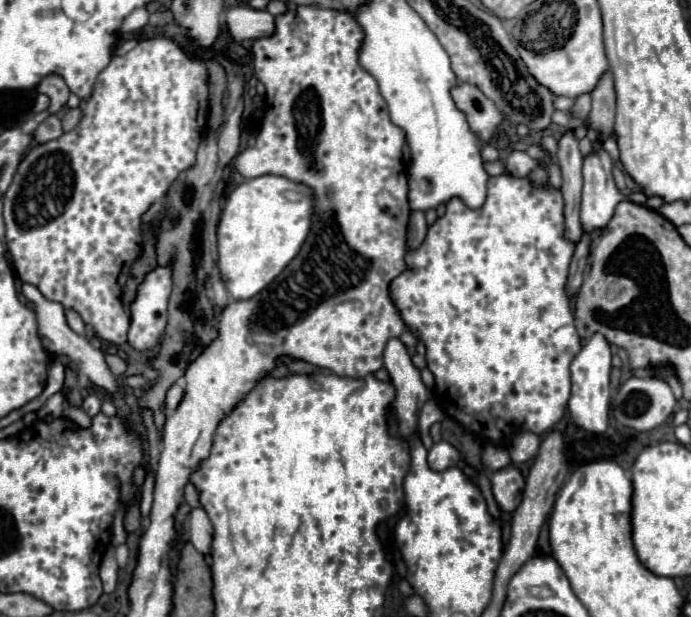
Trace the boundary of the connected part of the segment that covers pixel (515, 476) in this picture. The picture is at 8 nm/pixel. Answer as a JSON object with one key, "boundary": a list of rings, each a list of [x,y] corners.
{"boundary":[[[509,465],[509,467],[493,473],[489,479],[491,479],[493,497],[499,505],[499,509],[507,509],[507,513],[513,513],[517,509],[517,505],[521,503],[521,493],[523,493],[523,485],[525,485],[519,469],[515,465]]]}

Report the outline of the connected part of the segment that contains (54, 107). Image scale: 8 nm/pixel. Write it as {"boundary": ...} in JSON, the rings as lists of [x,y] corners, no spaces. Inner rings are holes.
{"boundary":[[[49,75],[44,78],[37,87],[37,91],[49,95],[49,113],[57,113],[67,103],[67,97],[69,97],[69,89],[59,75]]]}

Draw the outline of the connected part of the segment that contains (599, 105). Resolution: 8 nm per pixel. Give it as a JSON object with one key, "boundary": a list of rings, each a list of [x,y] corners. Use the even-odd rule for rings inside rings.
{"boundary":[[[607,69],[597,87],[591,91],[593,109],[589,113],[589,127],[603,131],[605,137],[613,133],[613,119],[615,119],[615,87],[613,87],[613,73]]]}

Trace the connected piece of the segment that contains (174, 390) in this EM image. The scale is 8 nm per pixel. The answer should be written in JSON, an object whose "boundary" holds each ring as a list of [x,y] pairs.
{"boundary":[[[173,383],[173,385],[169,387],[167,395],[165,395],[165,405],[167,405],[167,409],[175,411],[175,407],[177,407],[179,401],[181,401],[181,397],[183,397],[183,387],[177,385],[177,383]]]}

